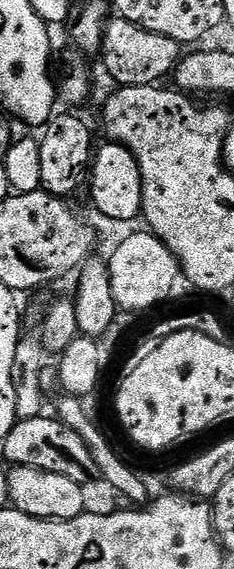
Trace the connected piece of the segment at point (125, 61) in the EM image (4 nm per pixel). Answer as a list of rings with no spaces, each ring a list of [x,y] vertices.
[[[113,18],[105,26],[99,61],[105,67],[106,74],[114,80],[114,85],[123,88],[147,88],[164,81],[161,79],[172,73],[182,55],[182,45],[171,38],[155,34],[151,30],[143,30],[135,26],[135,22]]]

